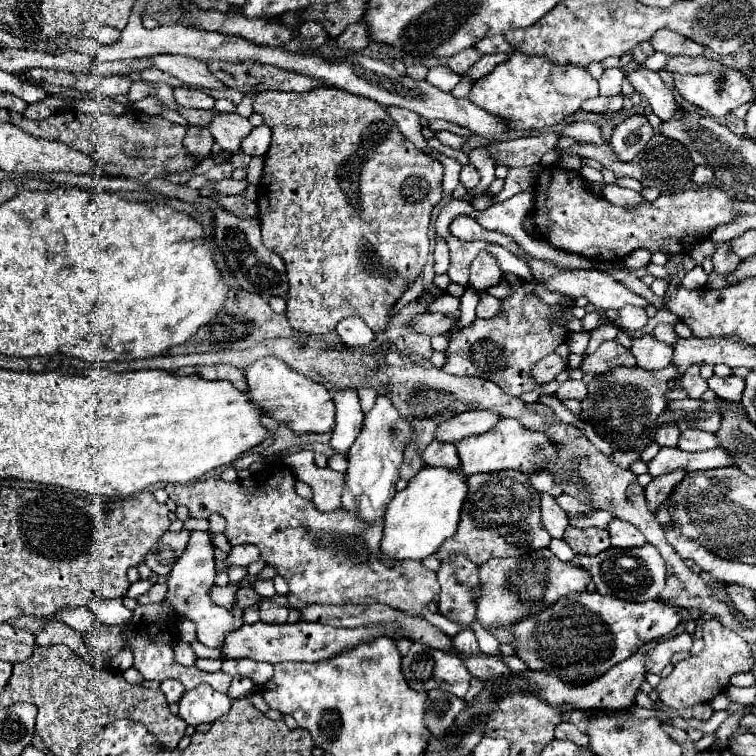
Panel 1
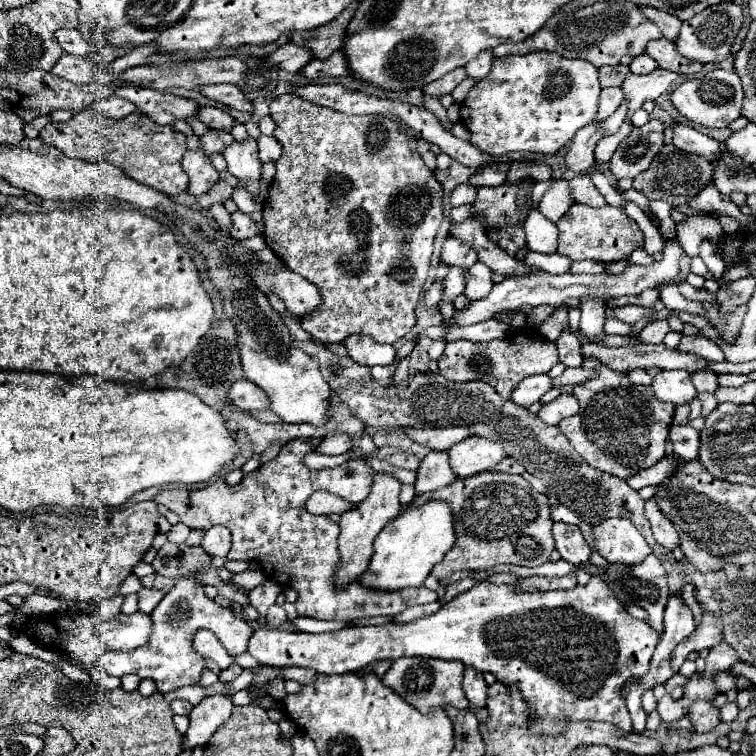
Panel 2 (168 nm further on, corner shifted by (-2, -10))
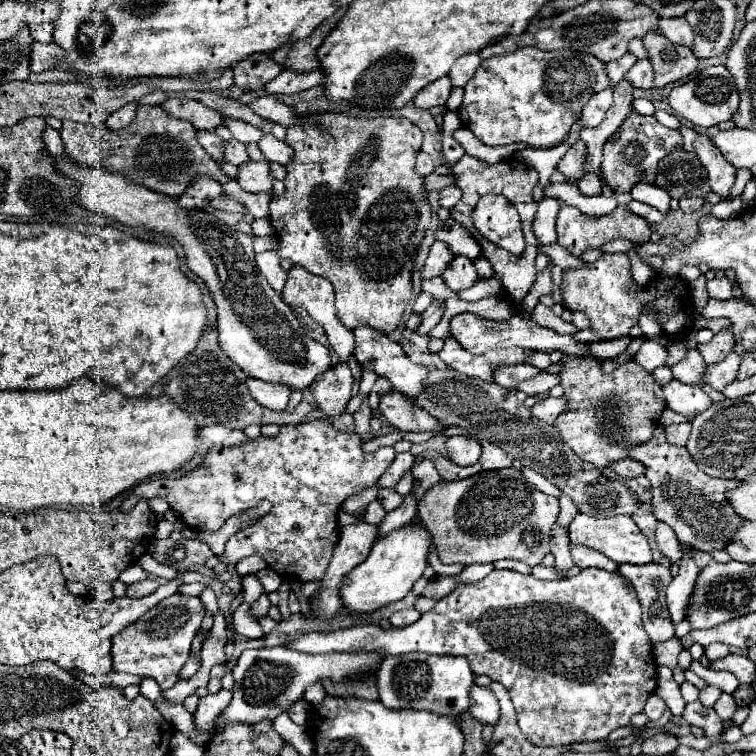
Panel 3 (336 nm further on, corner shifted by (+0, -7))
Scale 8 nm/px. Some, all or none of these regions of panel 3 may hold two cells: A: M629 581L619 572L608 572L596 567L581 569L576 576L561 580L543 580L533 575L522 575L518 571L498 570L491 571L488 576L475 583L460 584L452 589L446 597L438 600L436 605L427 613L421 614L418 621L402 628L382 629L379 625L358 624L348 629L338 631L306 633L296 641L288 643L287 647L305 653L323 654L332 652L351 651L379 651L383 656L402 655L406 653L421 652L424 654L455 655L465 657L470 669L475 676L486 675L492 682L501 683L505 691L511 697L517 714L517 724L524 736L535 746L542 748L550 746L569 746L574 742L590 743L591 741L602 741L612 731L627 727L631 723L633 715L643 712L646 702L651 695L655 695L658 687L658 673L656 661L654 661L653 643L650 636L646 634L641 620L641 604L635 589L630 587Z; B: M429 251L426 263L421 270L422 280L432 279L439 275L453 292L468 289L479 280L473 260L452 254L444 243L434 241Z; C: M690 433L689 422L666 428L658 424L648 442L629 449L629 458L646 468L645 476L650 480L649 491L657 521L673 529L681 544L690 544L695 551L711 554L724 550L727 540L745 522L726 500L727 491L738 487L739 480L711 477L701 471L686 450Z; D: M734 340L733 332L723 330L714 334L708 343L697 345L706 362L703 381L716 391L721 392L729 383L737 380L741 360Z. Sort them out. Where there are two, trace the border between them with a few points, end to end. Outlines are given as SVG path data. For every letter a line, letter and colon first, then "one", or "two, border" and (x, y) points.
A: one
B: two, border (453, 254), (442, 269), (441, 275)
C: two, border (664, 428), (664, 435), (671, 443), (684, 446)
D: two, border (734, 345), (723, 359), (706, 366)

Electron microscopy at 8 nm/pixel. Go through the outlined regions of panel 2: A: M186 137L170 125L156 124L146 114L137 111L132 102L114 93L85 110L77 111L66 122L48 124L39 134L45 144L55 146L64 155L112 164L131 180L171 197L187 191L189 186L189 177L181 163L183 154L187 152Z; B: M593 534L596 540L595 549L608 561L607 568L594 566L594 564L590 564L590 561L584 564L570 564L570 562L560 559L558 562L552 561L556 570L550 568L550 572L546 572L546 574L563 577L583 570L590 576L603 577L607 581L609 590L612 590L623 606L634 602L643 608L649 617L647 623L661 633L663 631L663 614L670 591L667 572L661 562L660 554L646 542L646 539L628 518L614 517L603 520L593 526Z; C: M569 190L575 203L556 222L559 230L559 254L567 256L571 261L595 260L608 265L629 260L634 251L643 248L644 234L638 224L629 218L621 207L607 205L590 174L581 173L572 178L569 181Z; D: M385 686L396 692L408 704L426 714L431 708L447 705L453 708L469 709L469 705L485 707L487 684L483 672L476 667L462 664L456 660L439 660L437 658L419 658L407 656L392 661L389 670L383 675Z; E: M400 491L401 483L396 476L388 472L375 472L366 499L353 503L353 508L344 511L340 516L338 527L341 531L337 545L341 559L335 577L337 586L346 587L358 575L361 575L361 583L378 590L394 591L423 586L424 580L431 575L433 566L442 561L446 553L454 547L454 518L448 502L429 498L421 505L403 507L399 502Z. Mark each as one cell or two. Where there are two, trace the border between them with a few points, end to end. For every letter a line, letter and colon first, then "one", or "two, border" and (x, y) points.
A: two, border (91, 108), (107, 117), (115, 118), (121, 118), (133, 111), (137, 111)
B: two, border (654, 551), (638, 563), (630, 565), (616, 562), (608, 563)
C: two, border (575, 203), (584, 203), (592, 207), (606, 205)
D: two, border (465, 665), (463, 667), (461, 687), (469, 704)
E: two, border (403, 507), (375, 536), (372, 546), (373, 552), (362, 575)

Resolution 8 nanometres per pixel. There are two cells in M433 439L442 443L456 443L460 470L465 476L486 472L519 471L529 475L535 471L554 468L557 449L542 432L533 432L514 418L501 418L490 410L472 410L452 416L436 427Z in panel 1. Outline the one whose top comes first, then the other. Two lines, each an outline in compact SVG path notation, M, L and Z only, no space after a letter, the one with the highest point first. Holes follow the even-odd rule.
M472 410L452 416L436 427L433 439L442 443L457 443L468 436L482 435L494 428L501 420L498 413L490 410Z
M501 418L492 430L482 435L473 435L456 443L460 458L460 470L465 476L486 472L519 471L529 475L535 471L554 468L557 463L557 449L542 432L533 432L514 418Z

